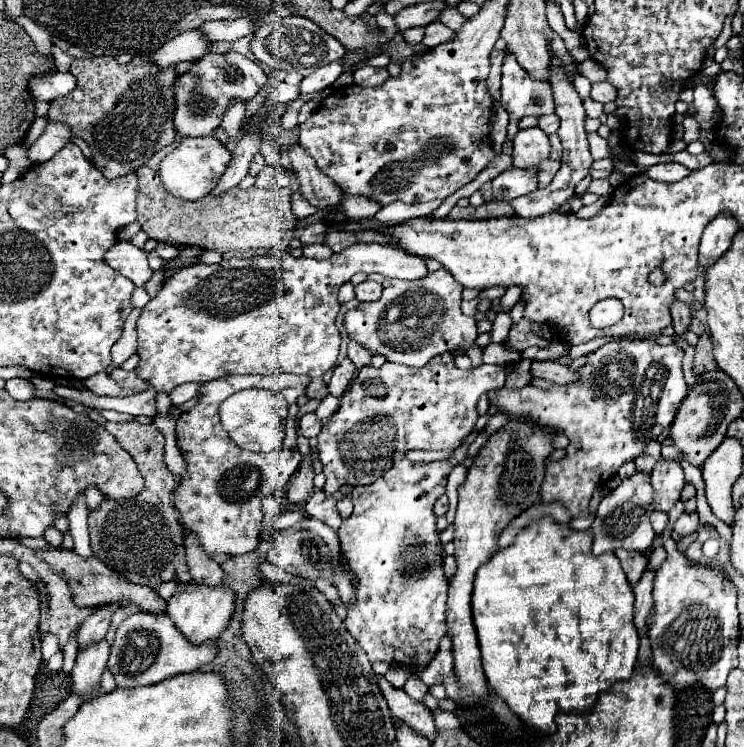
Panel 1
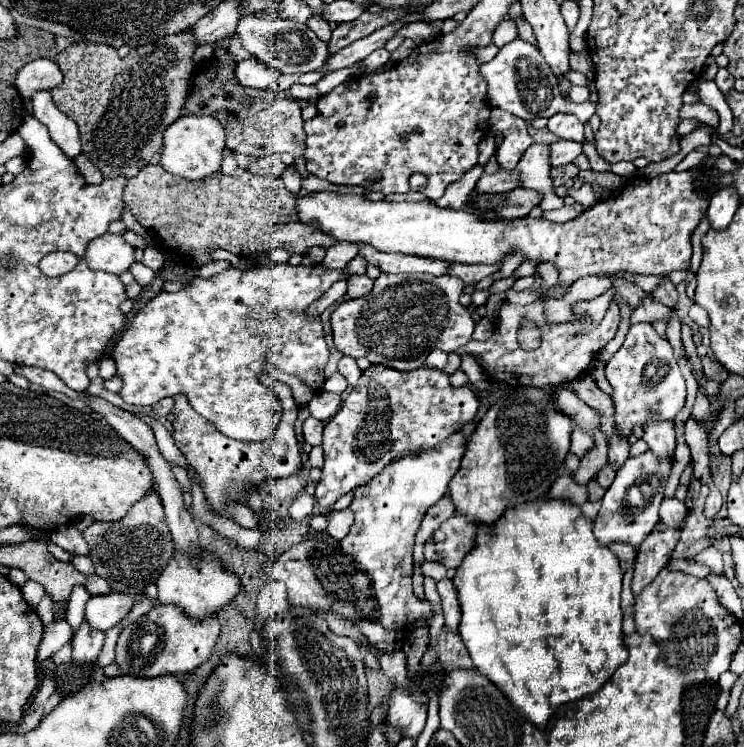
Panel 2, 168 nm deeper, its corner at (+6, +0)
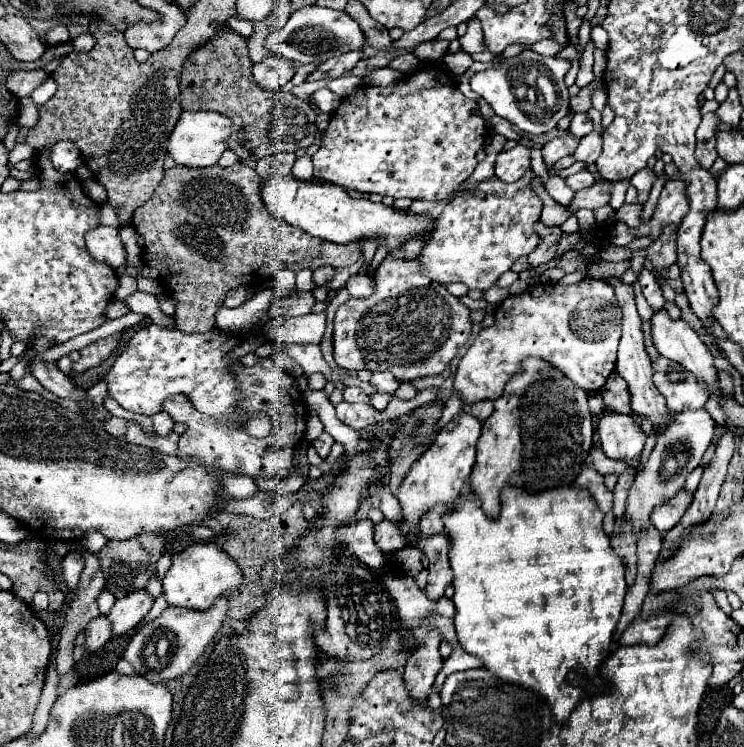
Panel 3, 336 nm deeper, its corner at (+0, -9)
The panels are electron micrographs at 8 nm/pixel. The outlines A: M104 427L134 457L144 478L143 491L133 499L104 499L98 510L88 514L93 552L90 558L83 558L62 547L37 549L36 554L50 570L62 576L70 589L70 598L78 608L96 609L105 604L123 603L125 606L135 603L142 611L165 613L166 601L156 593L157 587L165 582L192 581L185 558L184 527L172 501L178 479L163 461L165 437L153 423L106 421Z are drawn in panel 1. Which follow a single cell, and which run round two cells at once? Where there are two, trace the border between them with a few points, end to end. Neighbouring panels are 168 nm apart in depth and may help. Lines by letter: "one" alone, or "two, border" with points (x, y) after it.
A: two, border (93, 555), (128, 581), (150, 586), (155, 591)

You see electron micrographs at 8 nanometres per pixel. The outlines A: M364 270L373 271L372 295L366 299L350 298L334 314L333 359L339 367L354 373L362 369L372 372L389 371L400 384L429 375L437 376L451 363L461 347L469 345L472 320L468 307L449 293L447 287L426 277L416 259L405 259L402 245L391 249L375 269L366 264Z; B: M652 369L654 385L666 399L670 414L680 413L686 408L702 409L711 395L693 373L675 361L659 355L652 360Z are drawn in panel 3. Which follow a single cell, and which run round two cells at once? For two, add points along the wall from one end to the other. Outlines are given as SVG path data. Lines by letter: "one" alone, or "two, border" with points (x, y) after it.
A: one
B: one

